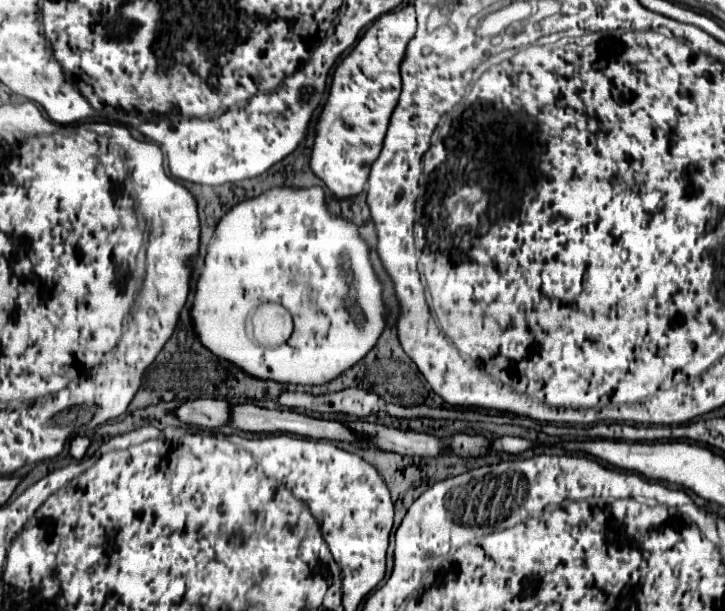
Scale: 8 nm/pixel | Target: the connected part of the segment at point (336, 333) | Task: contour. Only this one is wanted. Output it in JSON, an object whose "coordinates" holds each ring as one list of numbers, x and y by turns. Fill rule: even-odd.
{"coordinates":[[314,186,314,188,270,188,268,192,262,192,256,198,248,198,248,200,242,200,240,204,234,204,222,216,222,220,216,224,212,240,208,242,208,248,206,248,204,270,196,280,196,296,194,296,194,302,190,308,190,318,192,318,194,334,200,338,202,346,206,346,206,350,212,352,218,360,224,360,224,362,236,366,240,372,244,372,252,378,258,378,258,380,272,380,278,384,322,386,322,384,330,384,338,376,346,374,378,344,378,340,386,328,388,316,390,316,390,308,384,304,382,292,384,292,384,286,382,286,382,282,380,282,380,278,378,278,378,274,370,262,370,246,360,236,358,224,354,224,350,218,344,218,342,214,334,214,330,210,326,196,324,196,324,190,320,186],[264,302,282,304,286,310,290,310,290,314,294,318,294,332,280,346,260,346,252,336,248,336,248,316,252,314,252,310,256,310]]}

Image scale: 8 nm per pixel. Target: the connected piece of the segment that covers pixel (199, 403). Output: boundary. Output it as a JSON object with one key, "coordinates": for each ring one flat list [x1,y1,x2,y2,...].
{"coordinates":[[198,398,198,400,184,402,180,408,176,408,176,416,190,426,218,428,228,424,228,408,230,404,224,400]]}

